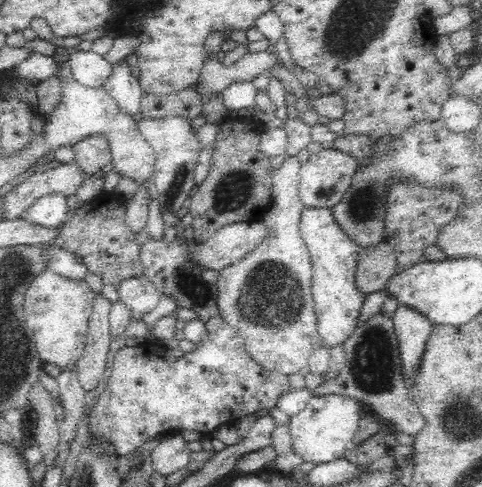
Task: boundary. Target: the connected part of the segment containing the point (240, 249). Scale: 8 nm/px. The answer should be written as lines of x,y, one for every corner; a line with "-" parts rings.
266,220
230,223
221,227
206,241
194,241
188,247
188,258
202,268
220,271
244,259
266,239

